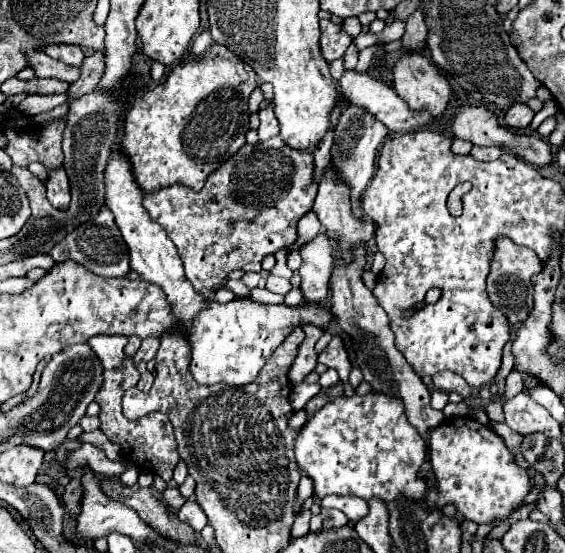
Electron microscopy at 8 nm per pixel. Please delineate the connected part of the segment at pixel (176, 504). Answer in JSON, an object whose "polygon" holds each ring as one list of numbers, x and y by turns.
{"polygon":[[167,488,165,494,163,494,163,500,165,500,165,504,171,506,173,510,179,510,179,508,187,502,187,498,183,498,183,496,179,494,179,490,175,490,175,488]]}

